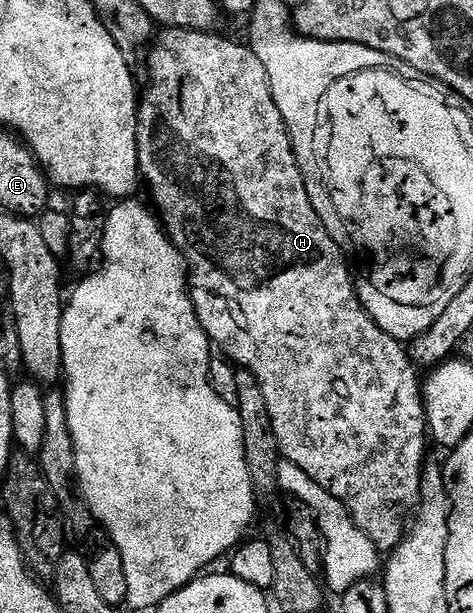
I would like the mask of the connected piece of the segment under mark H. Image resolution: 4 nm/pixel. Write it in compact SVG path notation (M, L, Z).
M164 28L155 35L147 51L148 83L140 98L140 111L137 114L135 111L134 114L134 162L138 167L139 177L148 181L148 186L152 189L151 205L158 211L162 229L186 263L186 281L190 287L192 303L202 328L208 333L209 343L229 362L241 370L250 371L258 380L262 396L266 396L266 408L270 412L274 436L280 445L283 461L298 464L298 468L302 468L302 472L306 472L306 476L310 476L314 484L326 488L330 496L342 503L356 525L362 528L362 532L366 532L366 536L370 536L377 550L391 552L404 539L410 522L410 511L418 501L420 476L426 461L426 415L422 378L416 375L417 367L409 358L401 339L387 334L383 325L368 313L367 305L360 301L358 285L352 279L347 256L340 251L339 244L324 227L325 219L314 212L314 204L310 204L308 189L288 135L286 120L282 120L282 112L278 104L274 104L266 68L248 44L243 41L231 42L228 38L219 38L212 33L208 30Z

